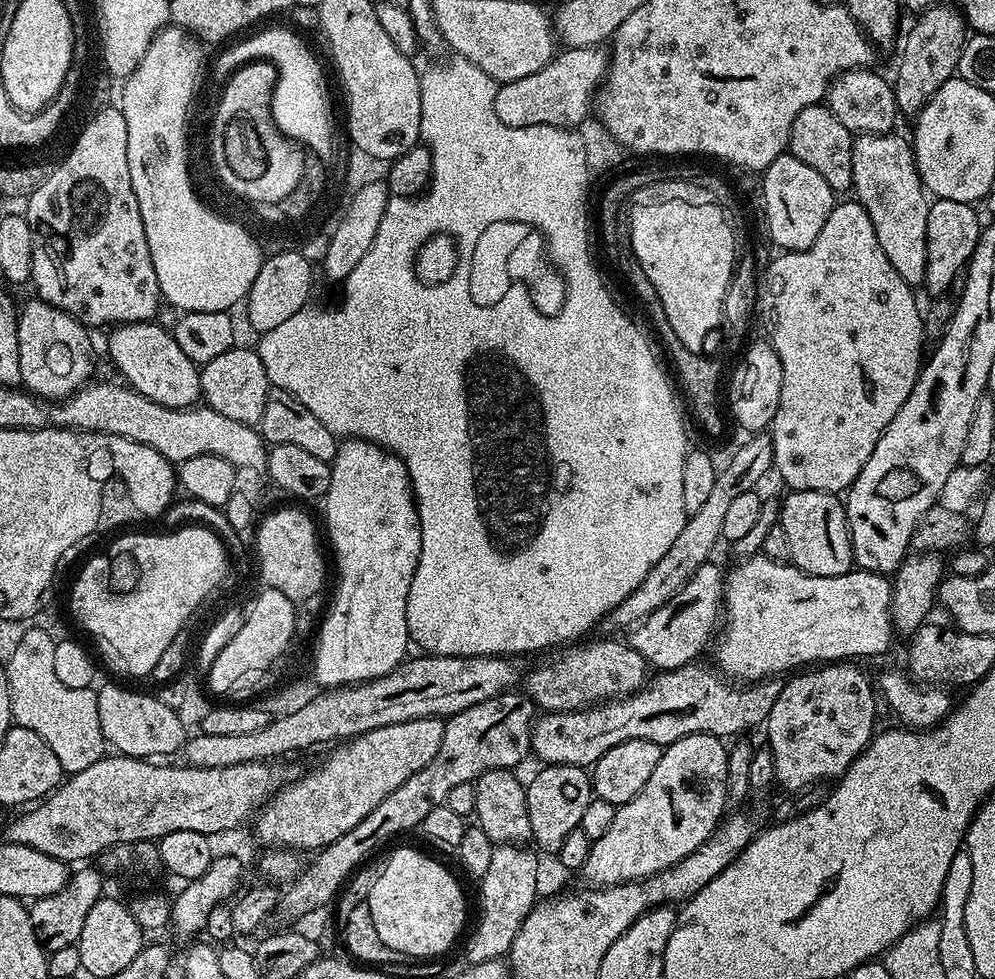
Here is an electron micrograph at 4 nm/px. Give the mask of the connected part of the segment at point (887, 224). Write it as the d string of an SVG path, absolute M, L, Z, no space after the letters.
M861 133L853 139L852 192L874 223L878 244L894 270L898 271L898 276L918 288L923 285L926 272L926 223L930 202L917 173L911 143L897 134Z

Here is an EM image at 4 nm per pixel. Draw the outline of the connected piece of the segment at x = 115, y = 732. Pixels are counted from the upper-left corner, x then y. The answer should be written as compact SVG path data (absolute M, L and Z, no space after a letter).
M104 684L96 692L98 722L109 745L122 756L141 758L168 758L171 752L179 753L186 743L186 729L179 721L176 710L164 706L155 694L143 696L116 684Z

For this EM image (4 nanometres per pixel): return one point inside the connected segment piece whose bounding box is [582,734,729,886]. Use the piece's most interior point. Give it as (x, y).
(682, 804)

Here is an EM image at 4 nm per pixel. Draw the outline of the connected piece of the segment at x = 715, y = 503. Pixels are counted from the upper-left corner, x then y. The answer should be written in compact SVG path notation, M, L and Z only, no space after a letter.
M752 434L747 437L748 441L745 442L744 445L741 446L740 449L737 450L736 453L733 454L732 457L728 460L728 465L721 467L719 471L716 473L716 477L714 478L714 486L712 488L712 491L710 493L710 498L706 498L706 503L703 504L701 508L698 510L694 510L692 513L690 513L688 520L685 522L685 524L682 526L682 534L678 534L678 538L674 538L674 543L671 544L670 550L666 550L666 554L662 554L662 558L658 558L658 562L655 564L654 567L650 570L650 574L646 574L646 578L642 583L637 586L635 590L633 590L632 593L630 593L620 604L617 606L617 608L614 609L614 611L608 613L607 616L604 617L602 621L602 628L605 628L605 633L608 634L616 634L619 632L616 632L619 630L619 628L625 628L625 630L631 629L633 626L640 623L640 621L645 620L647 616L650 614L654 614L654 610L658 610L658 606L662 606L666 602L670 602L670 598L674 598L678 594L678 590L682 590L682 586L686 586L686 582L690 582L690 578L695 574L695 572L698 571L699 568L702 567L702 565L709 563L713 559L712 551L716 548L716 543L721 543L722 540L722 521L726 518L726 514L728 511L730 511L730 506L734 503L734 498L739 498L740 495L746 494L747 492L753 491L757 487L756 483L759 482L760 479L763 478L764 475L767 474L767 472L771 473L773 471L772 466L772 437L768 434Z

